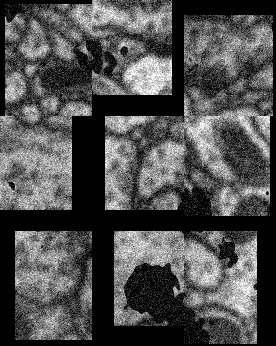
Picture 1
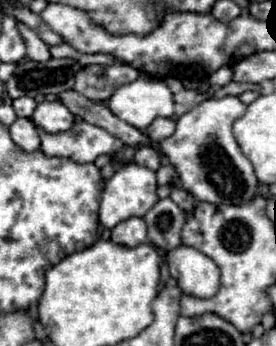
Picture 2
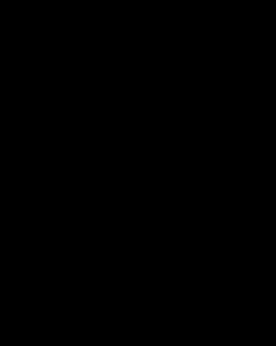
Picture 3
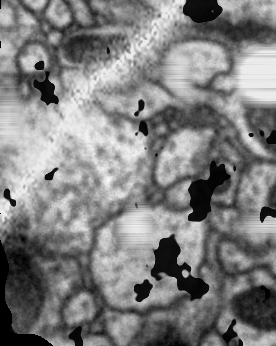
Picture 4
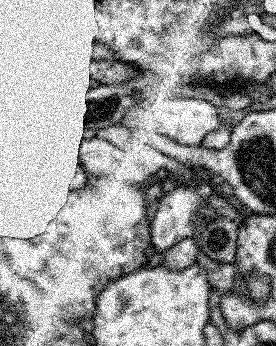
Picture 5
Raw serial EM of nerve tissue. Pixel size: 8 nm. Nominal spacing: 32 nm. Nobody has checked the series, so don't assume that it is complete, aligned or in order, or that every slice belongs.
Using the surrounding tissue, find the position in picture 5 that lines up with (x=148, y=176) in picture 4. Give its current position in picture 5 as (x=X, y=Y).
(x=146, y=238)

